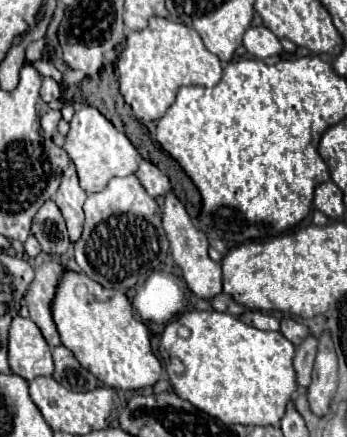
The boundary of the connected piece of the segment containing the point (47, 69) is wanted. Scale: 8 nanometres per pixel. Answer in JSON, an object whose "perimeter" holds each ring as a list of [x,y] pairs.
{"perimeter":[[[39,60],[34,62],[33,65],[36,66],[36,69],[41,75],[44,77],[52,77],[57,83],[63,81],[65,78],[63,73],[46,61]]]}

